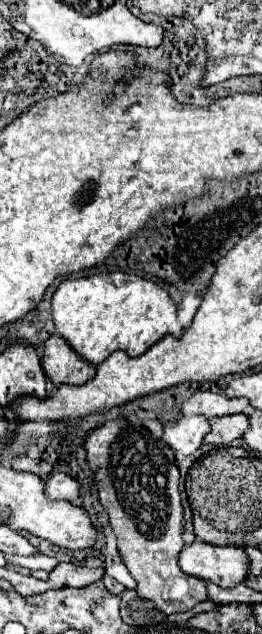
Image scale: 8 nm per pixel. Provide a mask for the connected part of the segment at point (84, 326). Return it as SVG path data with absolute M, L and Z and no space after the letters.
M121 271L61 281L51 299L51 315L55 333L63 337L81 359L93 365L103 363L113 351L139 357L165 335L181 337L183 333L177 321L177 307L169 293L153 281Z

